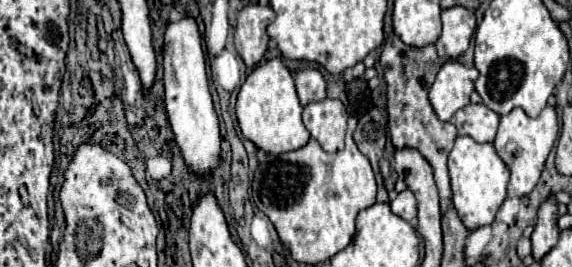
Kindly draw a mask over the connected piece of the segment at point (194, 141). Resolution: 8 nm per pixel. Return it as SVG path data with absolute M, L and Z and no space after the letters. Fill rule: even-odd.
M182 17L176 23L168 23L164 35L164 89L168 121L174 131L174 139L182 149L186 165L198 175L212 171L218 165L220 157L220 129L208 91L202 39L198 33L198 25L192 17Z

